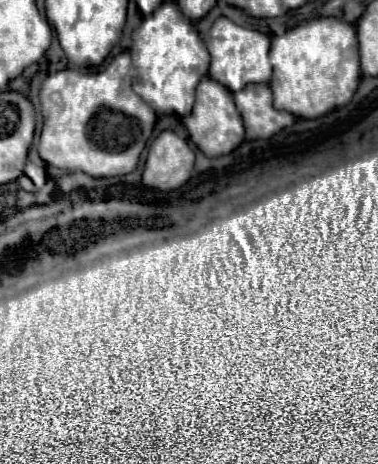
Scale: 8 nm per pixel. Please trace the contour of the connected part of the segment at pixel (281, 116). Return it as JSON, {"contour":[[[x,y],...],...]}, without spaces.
{"contour":[[[250,84],[234,94],[234,102],[244,118],[246,138],[270,138],[270,134],[294,124],[294,116],[272,106],[272,90],[268,84]]]}

